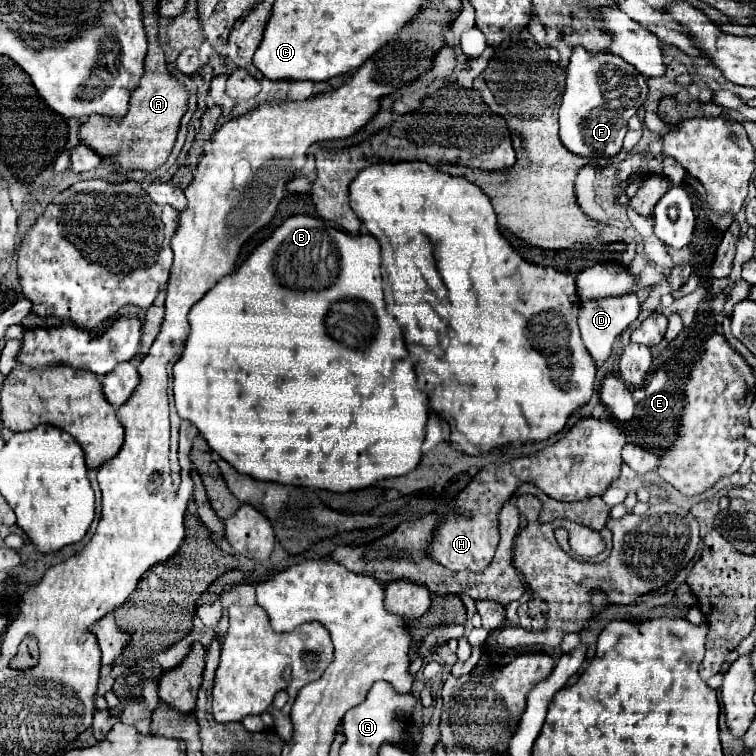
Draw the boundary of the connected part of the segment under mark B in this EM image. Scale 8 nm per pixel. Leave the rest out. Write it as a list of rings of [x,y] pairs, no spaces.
[[[296,214],[296,216],[290,216],[282,222],[282,226],[278,226],[274,230],[274,234],[264,240],[250,256],[248,260],[232,274],[224,276],[224,280],[218,280],[218,284],[200,300],[194,304],[188,320],[190,320],[190,336],[186,340],[186,348],[180,356],[180,360],[174,364],[174,400],[176,400],[176,410],[178,410],[178,416],[184,418],[184,420],[190,420],[198,430],[200,434],[206,438],[208,446],[220,454],[226,462],[230,462],[240,474],[248,474],[256,480],[268,480],[268,482],[278,482],[278,484],[296,484],[296,486],[308,486],[308,488],[322,488],[322,490],[332,490],[332,492],[348,492],[348,490],[360,490],[360,488],[368,488],[372,486],[374,482],[378,480],[384,480],[384,478],[394,478],[394,476],[402,476],[402,474],[408,474],[410,470],[414,470],[422,458],[422,444],[424,444],[424,428],[426,428],[426,422],[428,422],[428,394],[424,392],[424,388],[420,386],[418,378],[416,378],[416,368],[414,368],[414,362],[410,358],[410,352],[406,350],[406,342],[404,342],[404,334],[402,334],[402,328],[396,324],[396,320],[384,310],[384,302],[380,300],[380,278],[376,280],[376,264],[380,264],[380,246],[378,246],[378,240],[372,236],[372,234],[348,234],[344,230],[336,230],[332,226],[328,226],[322,218],[314,218],[314,216],[308,216],[308,214]]]

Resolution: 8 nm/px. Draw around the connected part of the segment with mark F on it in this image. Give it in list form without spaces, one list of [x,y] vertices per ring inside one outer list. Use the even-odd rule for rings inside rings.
[[[576,46],[566,68],[566,90],[560,106],[560,140],[580,156],[614,156],[622,148],[622,138],[628,132],[628,118],[636,114],[648,96],[648,84],[632,64],[610,52],[588,52]],[[626,78],[626,106],[610,106],[608,92],[622,88]]]

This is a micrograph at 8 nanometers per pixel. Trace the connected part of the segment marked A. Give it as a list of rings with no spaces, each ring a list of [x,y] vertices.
[[[148,52],[144,60],[144,74],[140,78],[138,88],[132,92],[128,118],[116,124],[114,120],[100,120],[100,116],[92,116],[80,126],[80,140],[92,148],[96,154],[108,158],[118,172],[126,170],[146,170],[152,172],[162,166],[176,142],[180,120],[186,112],[188,92],[184,84],[174,82],[164,64],[162,52]]]

